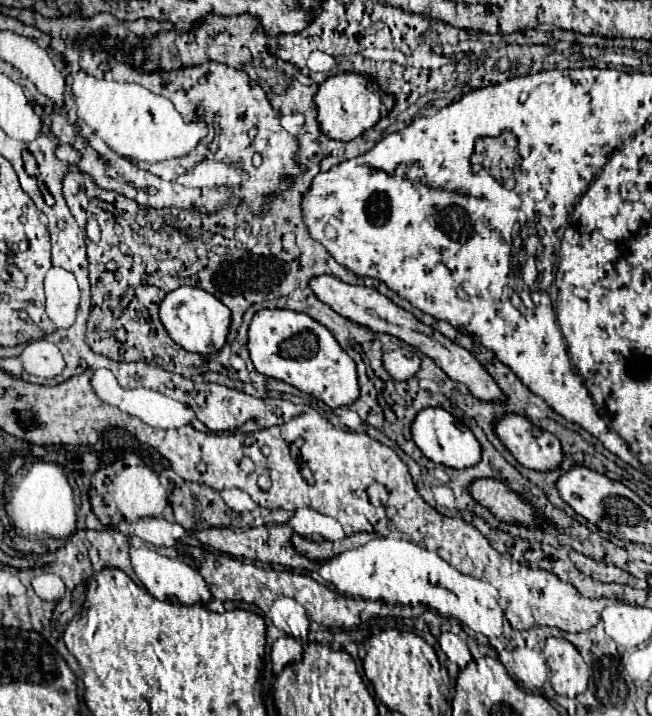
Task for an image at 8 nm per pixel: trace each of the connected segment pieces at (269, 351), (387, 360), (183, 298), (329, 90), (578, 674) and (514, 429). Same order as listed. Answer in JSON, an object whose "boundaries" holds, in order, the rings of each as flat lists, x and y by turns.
{"boundaries":[[[294,310,256,312,248,328,248,350,260,374,292,384,330,408,350,406,360,396,354,360,340,348,332,332,308,314]],[[398,348,384,354,384,368,394,380,408,380,420,370,420,358,416,352,408,352,408,348]],[[180,286,166,294,164,302,160,304,160,320,176,344,198,354,216,354,222,350,232,322,230,310,216,296,192,286]],[[340,72,330,76,316,94,318,122,322,132,334,140,352,140,386,117,394,106,394,98,383,92,377,81,356,72]],[[548,638,544,646,552,672,552,688,560,696,574,698,588,688,590,666,582,660,580,652,564,638]],[[506,414,496,424,496,434,524,468,548,472,562,464,564,454,560,440,554,434,534,426,524,416]]]}

